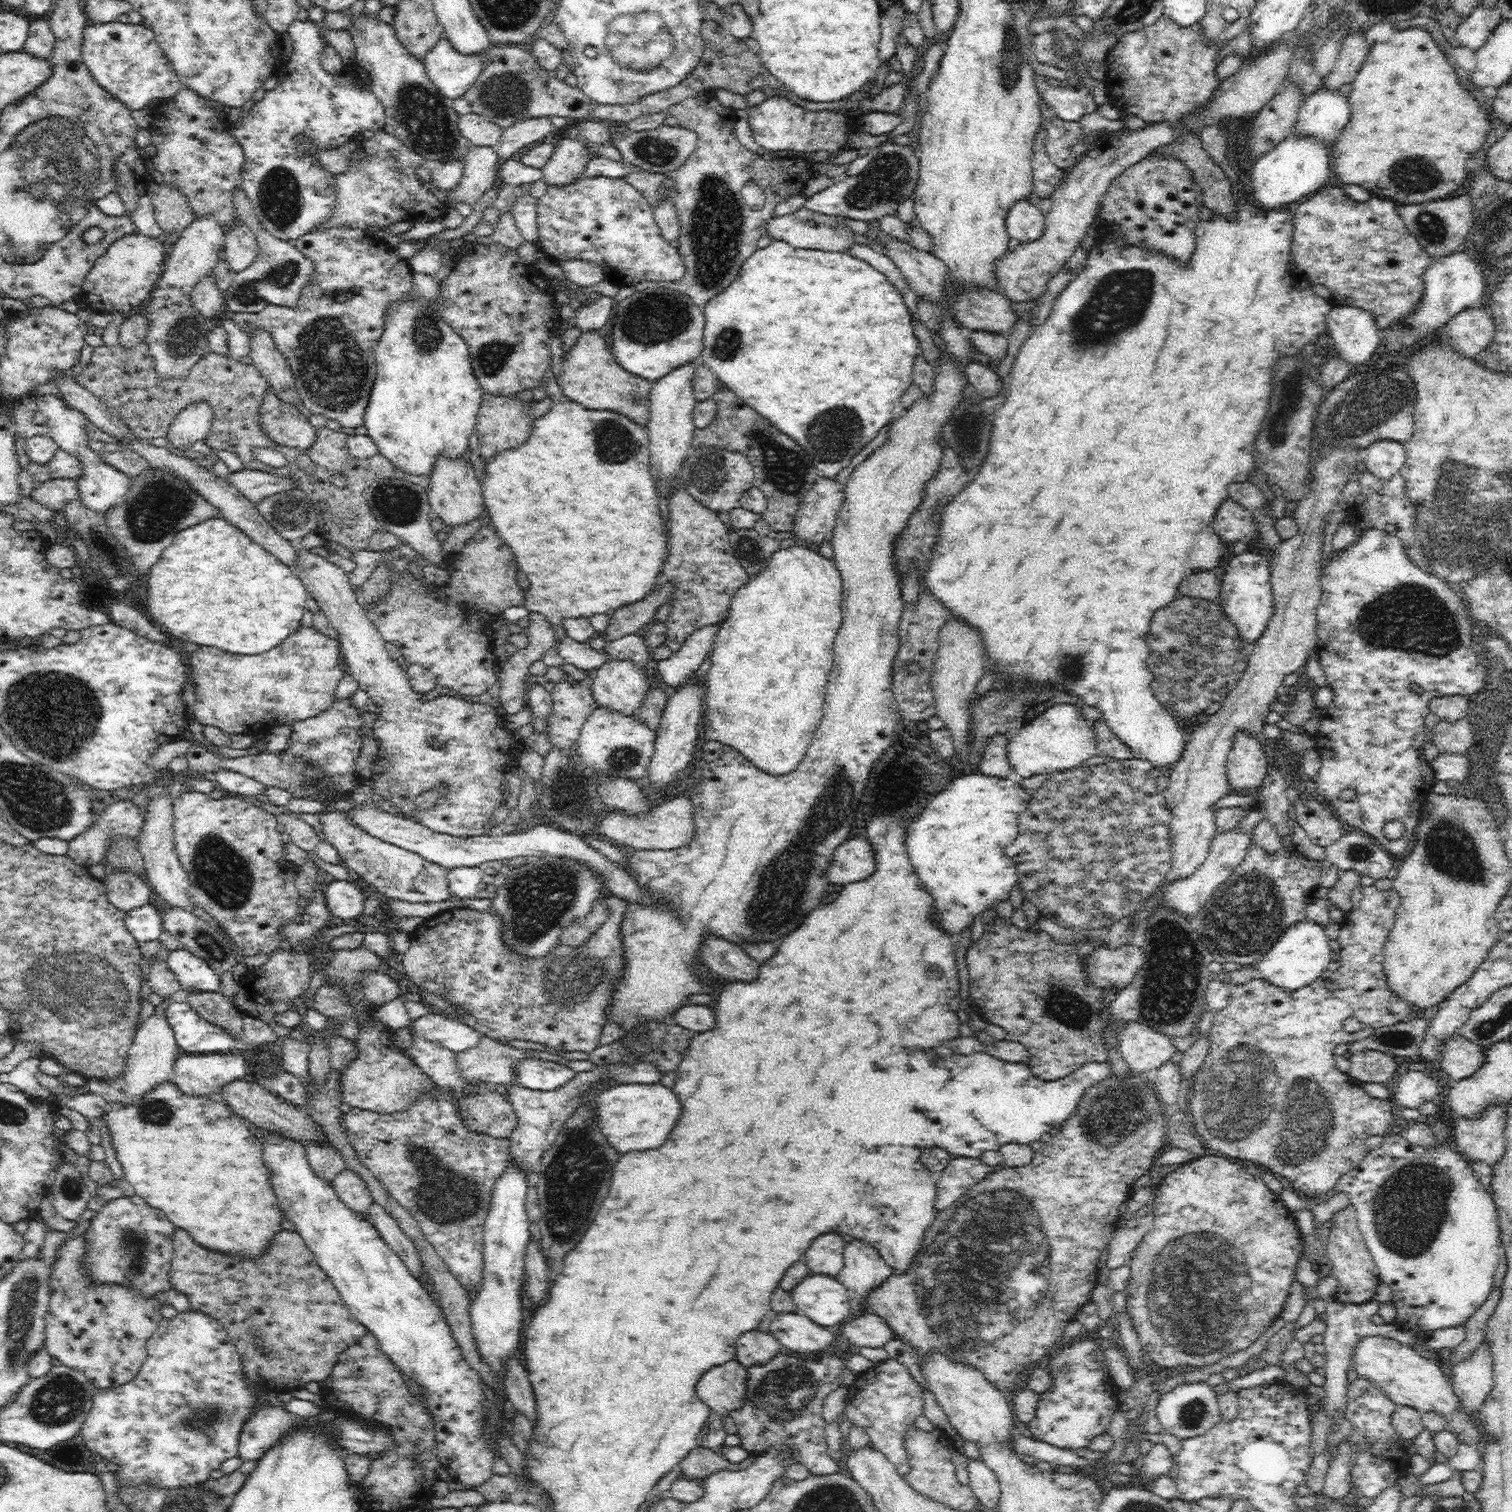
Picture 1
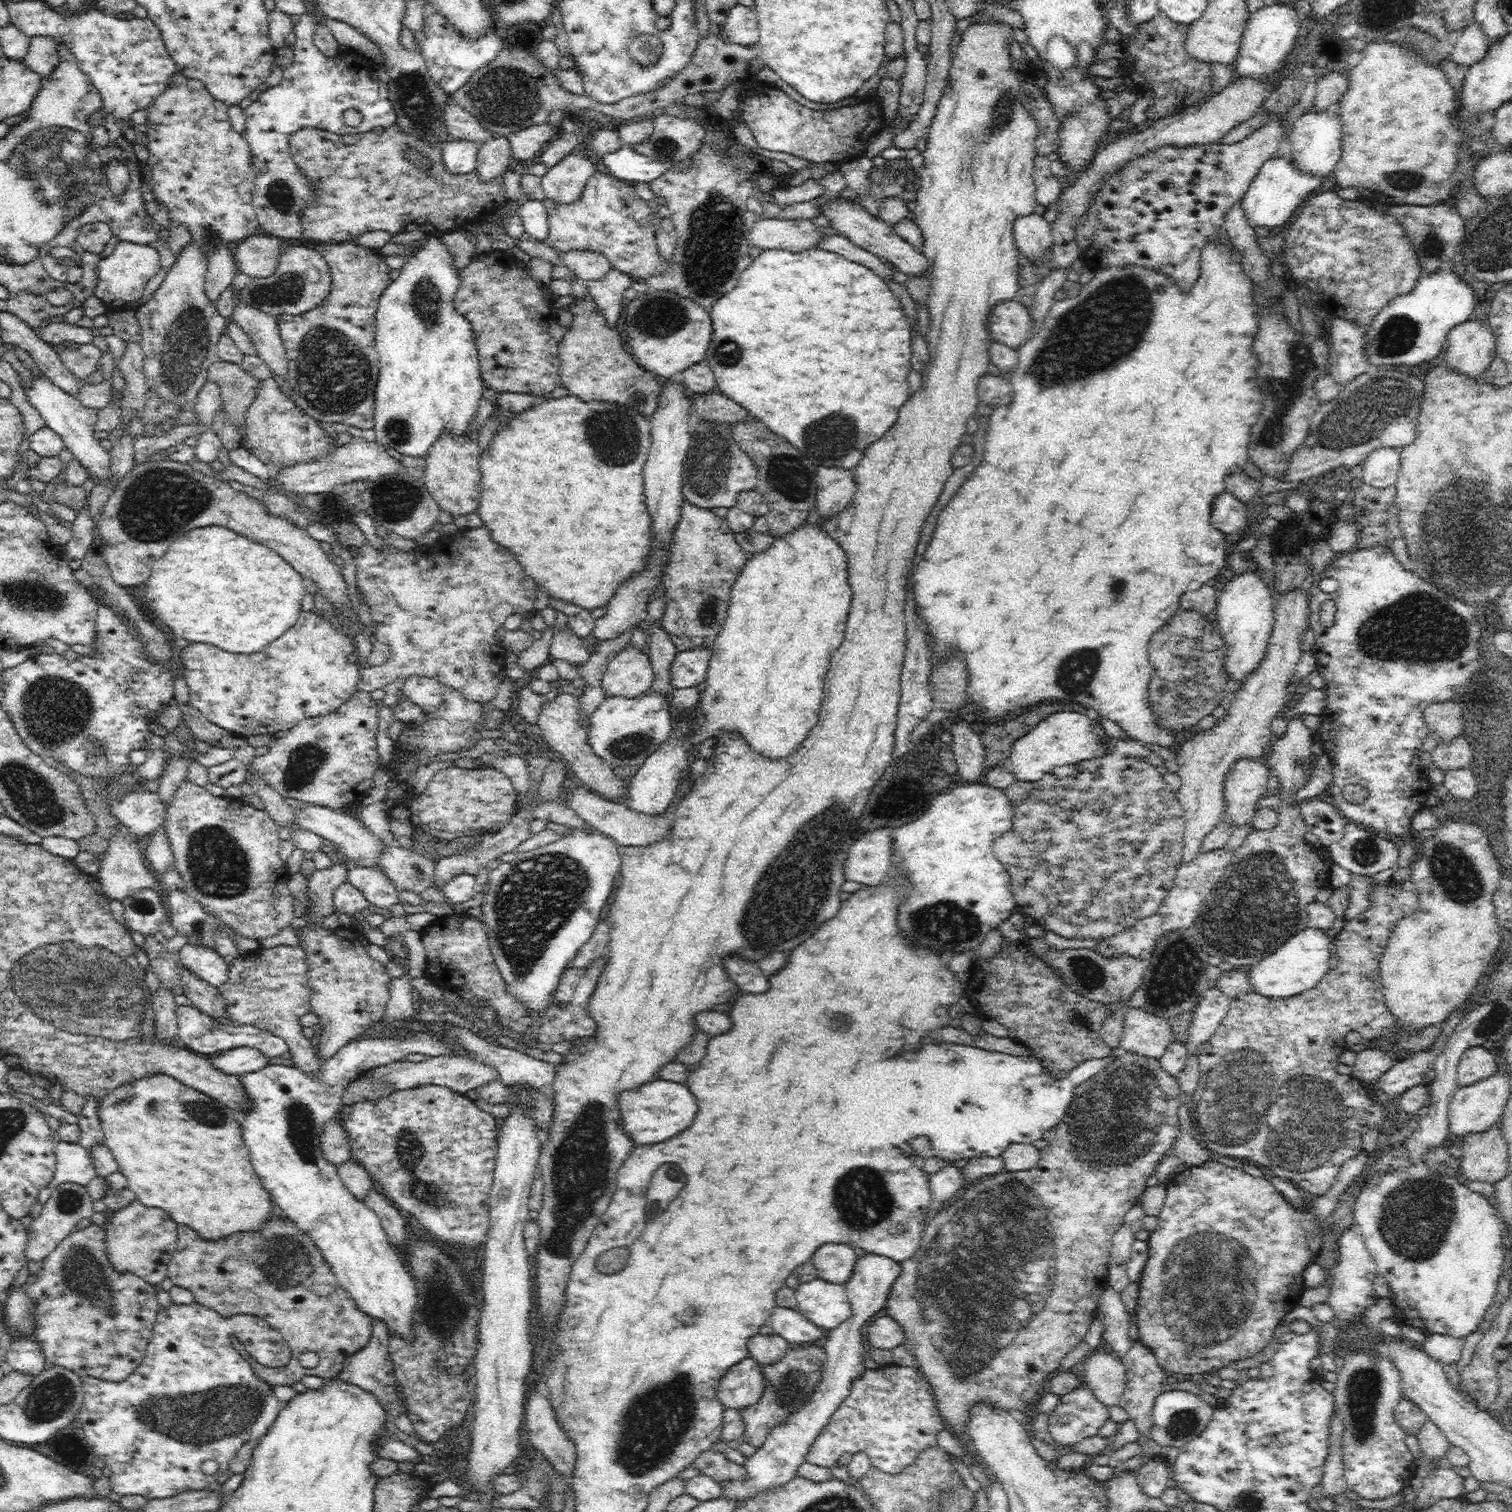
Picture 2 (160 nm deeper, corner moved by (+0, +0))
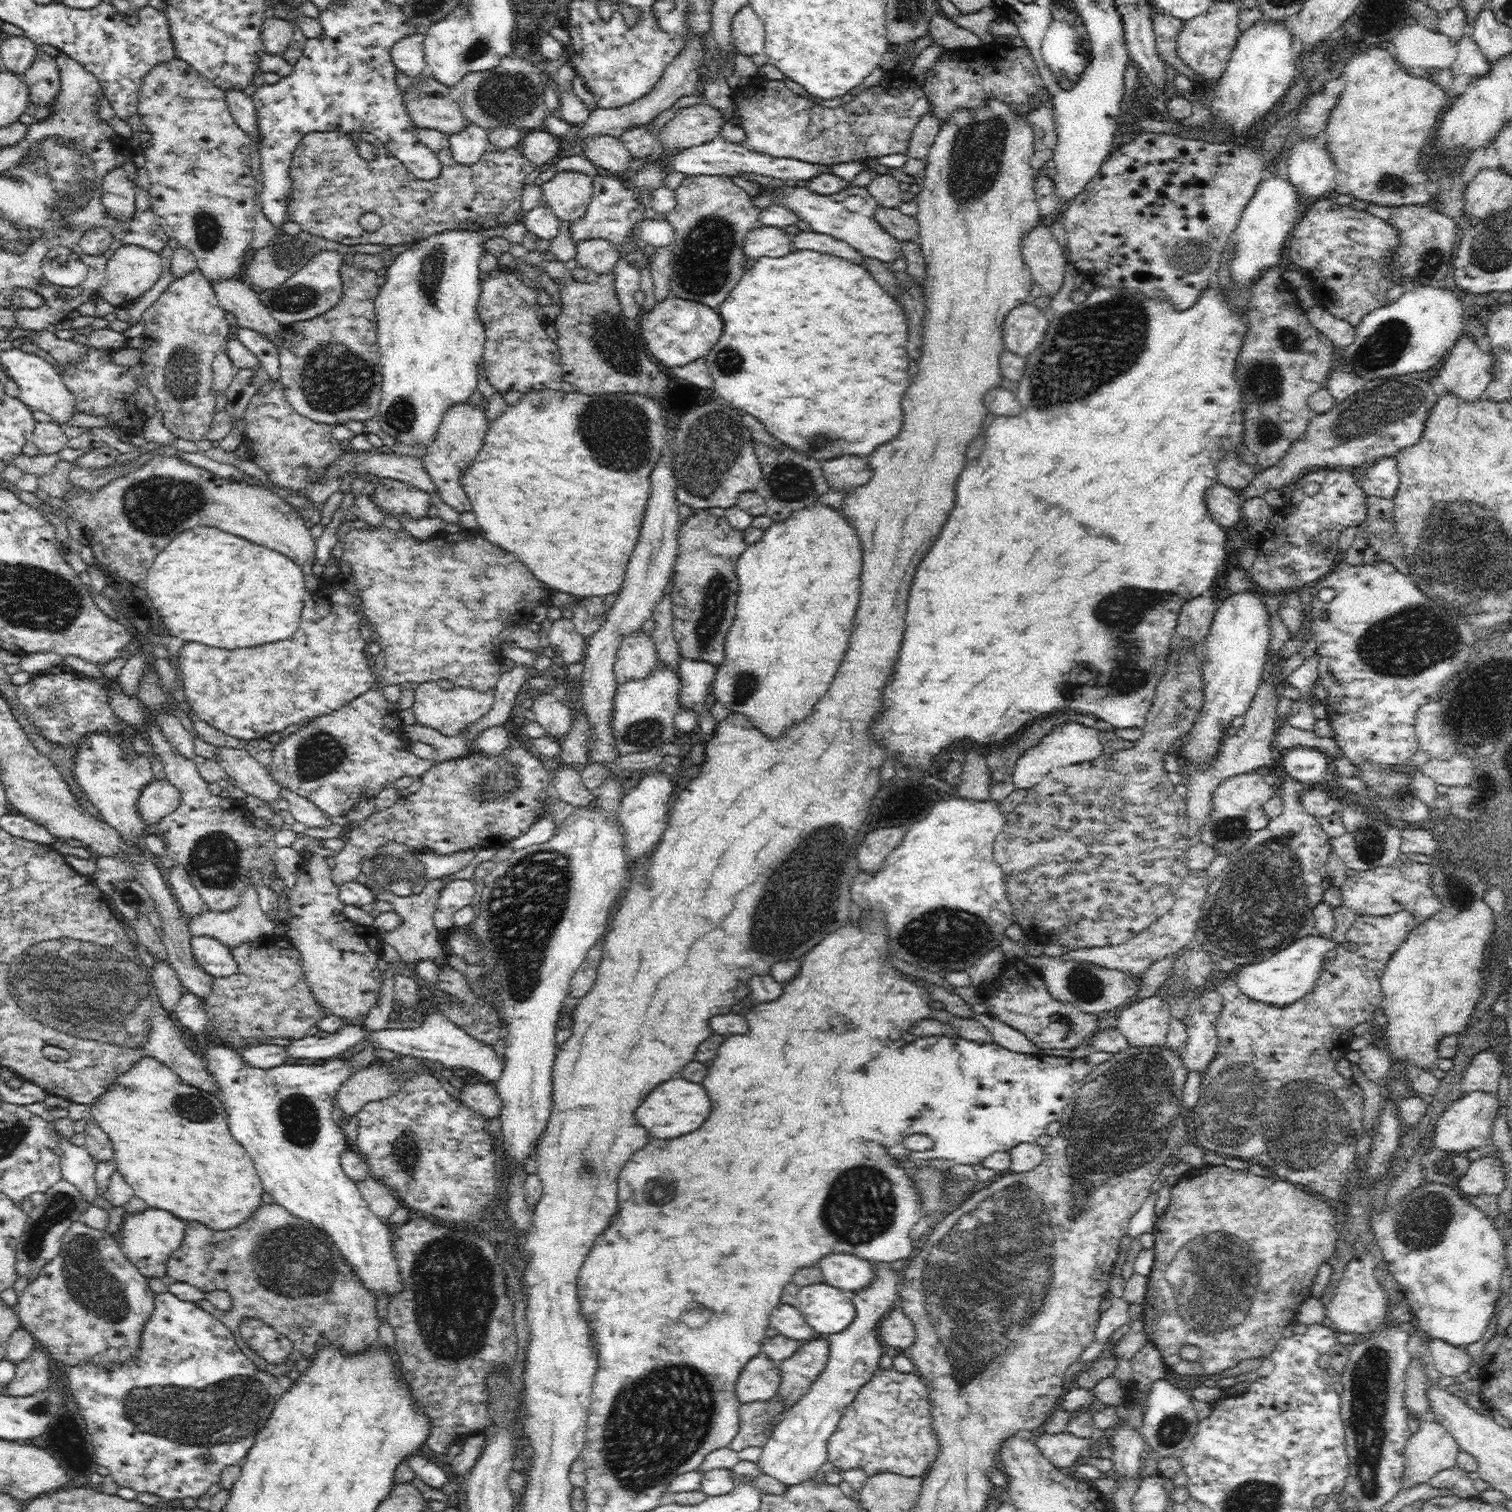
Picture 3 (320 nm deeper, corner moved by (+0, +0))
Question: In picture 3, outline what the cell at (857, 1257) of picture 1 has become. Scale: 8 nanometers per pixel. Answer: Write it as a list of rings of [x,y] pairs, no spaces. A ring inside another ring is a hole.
[[[874,1263],[874,1279],[866,1288],[851,1293],[851,1300],[856,1309],[852,1324],[842,1332],[826,1336],[830,1341],[826,1368],[806,1394],[785,1411],[784,1418],[774,1426],[770,1438],[761,1448],[761,1456],[756,1462],[758,1469],[762,1469],[764,1473],[785,1485],[796,1485],[814,1478],[822,1464],[826,1464],[828,1440],[837,1430],[839,1420],[862,1386],[865,1386],[879,1369],[882,1348],[879,1345],[880,1338],[876,1326],[896,1302],[902,1279],[902,1273],[894,1273],[889,1263]]]

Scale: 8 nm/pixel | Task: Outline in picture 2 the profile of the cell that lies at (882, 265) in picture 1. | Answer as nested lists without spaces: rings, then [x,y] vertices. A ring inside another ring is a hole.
[[[826,235],[818,244],[820,249],[828,250],[845,256],[852,262],[857,262],[866,268],[873,270],[874,274],[884,278],[884,280],[893,280],[893,270],[884,265],[879,257],[859,246],[856,246],[851,240],[842,235]]]

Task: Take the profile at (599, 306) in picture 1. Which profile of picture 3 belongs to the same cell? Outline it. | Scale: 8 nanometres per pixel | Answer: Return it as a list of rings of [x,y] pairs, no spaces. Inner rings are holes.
[[[621,257],[612,270],[615,273],[614,289],[622,305],[622,313],[626,318],[636,319],[638,313],[642,312],[641,306],[634,298],[634,293],[639,289],[641,272],[636,265],[628,263]]]

